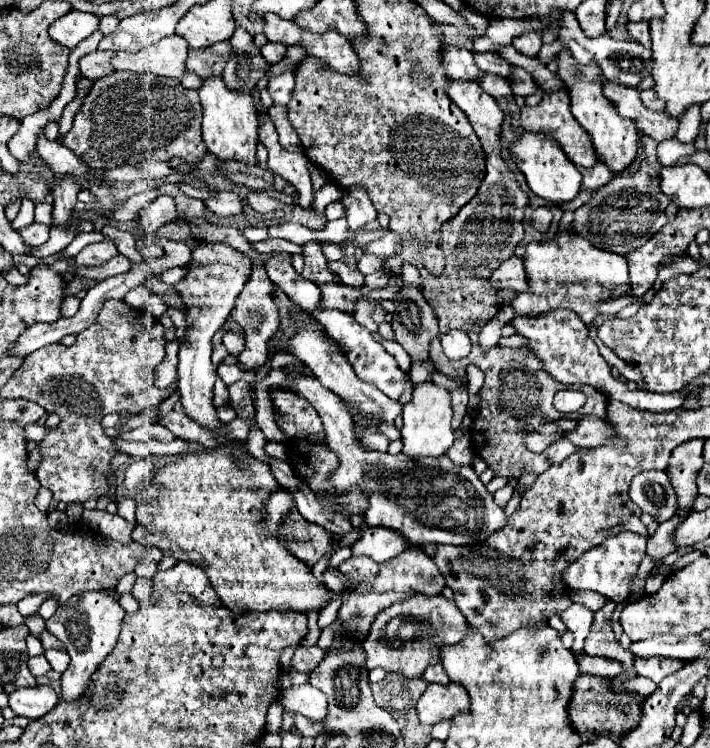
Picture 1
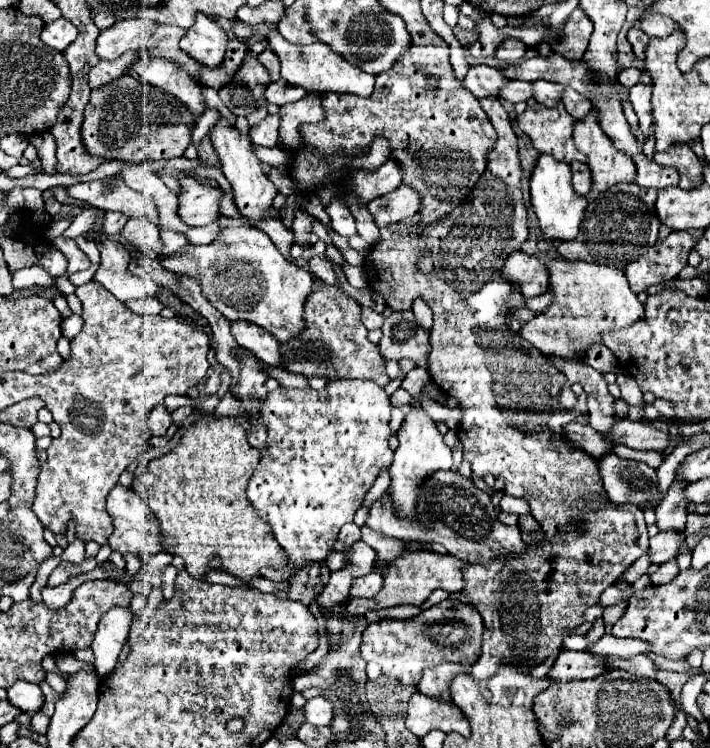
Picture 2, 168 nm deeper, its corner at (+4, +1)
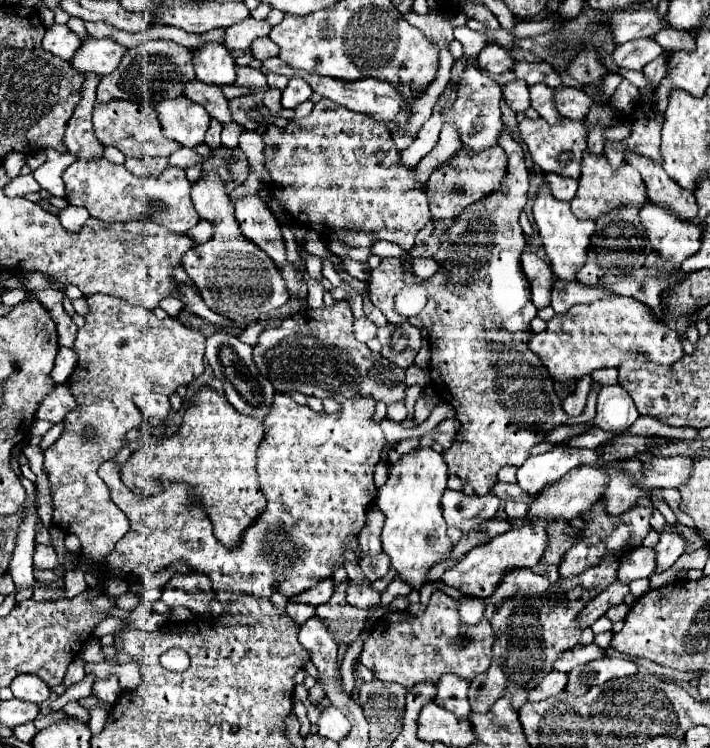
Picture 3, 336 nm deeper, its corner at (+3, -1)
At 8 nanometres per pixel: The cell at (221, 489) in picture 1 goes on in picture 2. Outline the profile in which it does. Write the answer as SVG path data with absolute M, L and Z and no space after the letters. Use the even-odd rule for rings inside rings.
M205 417L197 423L193 423L185 435L181 437L179 445L159 457L153 459L147 465L139 465L133 479L133 491L149 503L151 511L155 513L159 521L159 535L163 549L171 555L179 555L185 561L185 567L191 577L205 581L205 575L211 571L211 561L217 559L229 575L237 577L241 581L241 587L249 589L251 581L255 577L261 577L263 567L283 569L289 565L289 557L279 547L279 543L273 539L269 525L265 521L259 521L253 507L249 505L245 497L247 483L259 463L261 455L257 449L253 449L247 443L245 429L233 419L233 417Z

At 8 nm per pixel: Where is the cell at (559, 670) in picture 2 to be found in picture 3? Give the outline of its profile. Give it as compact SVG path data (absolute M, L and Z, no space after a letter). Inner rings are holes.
M550 671L544 681L538 685L538 689L532 689L528 693L528 701L542 701L542 699L548 699L552 695L558 695L564 691L566 687L566 681L568 681L568 675L566 673L558 673L558 671Z

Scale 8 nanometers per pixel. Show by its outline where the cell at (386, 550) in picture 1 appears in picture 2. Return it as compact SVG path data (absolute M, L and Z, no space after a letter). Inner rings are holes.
M333 551L329 557L327 557L327 565L331 571L339 571L339 569L345 569L349 565L347 561L347 553L345 551Z

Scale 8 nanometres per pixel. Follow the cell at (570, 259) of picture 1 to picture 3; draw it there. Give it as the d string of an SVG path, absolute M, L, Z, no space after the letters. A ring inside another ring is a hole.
M610 297L590 305L574 305L564 315L554 315L547 322L546 331L533 334L528 347L538 353L550 377L562 385L578 381L596 369L618 369L630 357L642 357L656 365L674 365L684 355L680 337L658 321L650 307L632 297Z

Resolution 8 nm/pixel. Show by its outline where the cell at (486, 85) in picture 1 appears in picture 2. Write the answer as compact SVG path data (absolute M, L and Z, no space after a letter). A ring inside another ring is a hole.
M509 79L509 81L507 81L507 85L501 89L499 97L501 97L501 99L505 99L505 101L511 101L511 103L527 101L527 99L531 97L531 83Z

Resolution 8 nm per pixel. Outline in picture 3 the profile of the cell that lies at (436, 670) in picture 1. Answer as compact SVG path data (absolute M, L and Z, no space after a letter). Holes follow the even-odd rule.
M452 673L442 677L438 685L438 695L434 699L436 705L452 711L456 717L468 717L470 705L468 705L468 681L462 681L462 677L454 677Z

